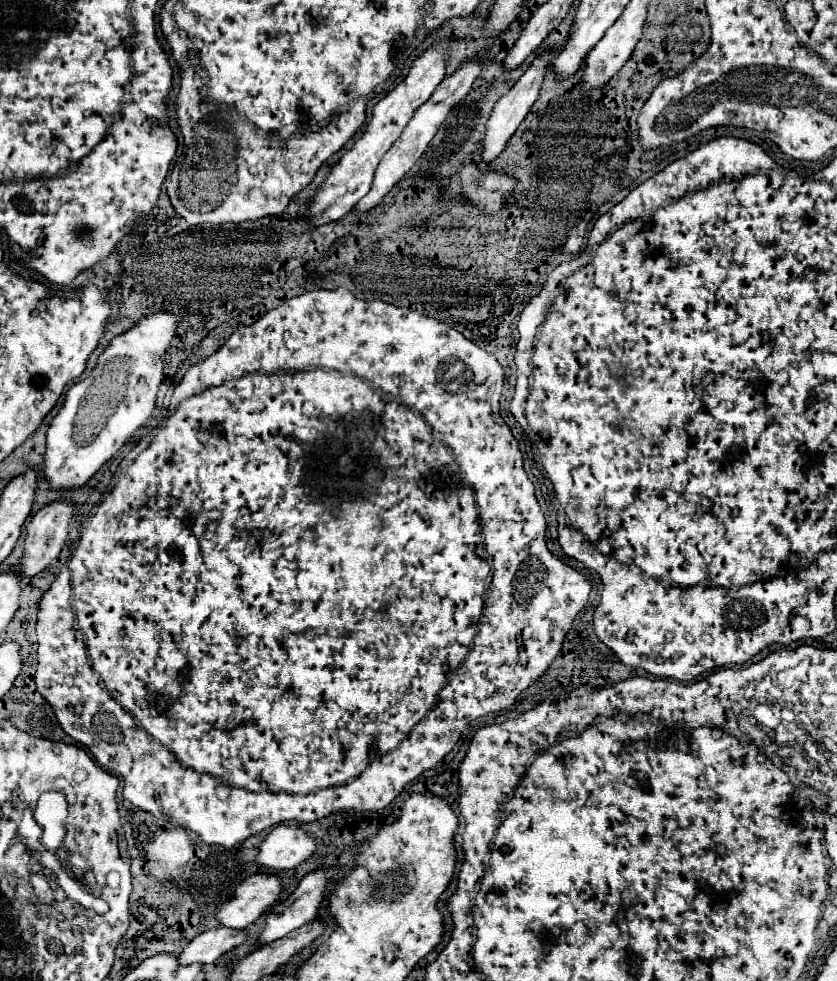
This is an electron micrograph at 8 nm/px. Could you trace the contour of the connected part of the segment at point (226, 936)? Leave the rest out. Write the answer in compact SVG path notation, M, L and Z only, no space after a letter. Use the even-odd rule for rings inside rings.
M226 926L208 930L208 932L196 936L184 948L184 952L180 954L180 964L192 964L192 962L210 964L210 962L216 962L218 956L238 948L240 944L244 944L246 938L248 938L246 930L234 930L234 928L226 928Z

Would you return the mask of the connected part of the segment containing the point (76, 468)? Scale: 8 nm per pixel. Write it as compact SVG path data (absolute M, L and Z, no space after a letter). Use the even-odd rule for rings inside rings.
M158 310L154 314L138 320L130 330L118 334L100 354L92 374L76 382L64 398L64 406L52 418L46 434L46 454L44 454L44 478L52 488L76 488L88 484L88 480L100 470L100 466L110 460L118 448L128 440L128 436L144 426L156 408L156 394L164 378L164 356L178 330L178 316L168 310Z

